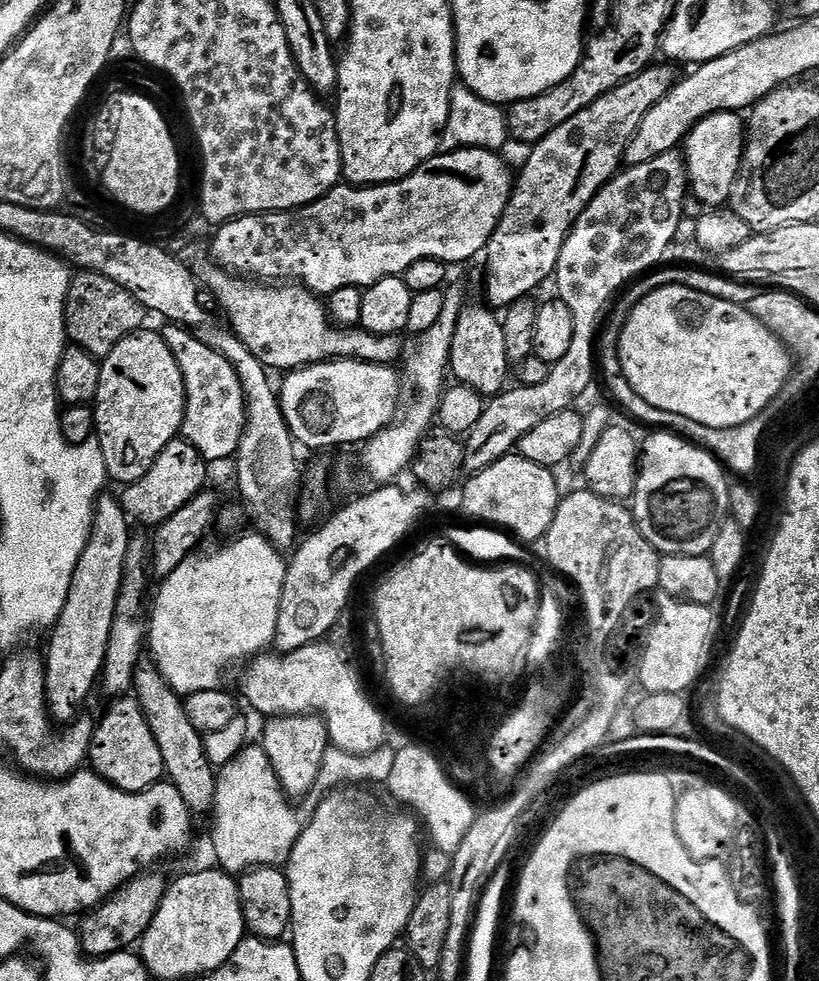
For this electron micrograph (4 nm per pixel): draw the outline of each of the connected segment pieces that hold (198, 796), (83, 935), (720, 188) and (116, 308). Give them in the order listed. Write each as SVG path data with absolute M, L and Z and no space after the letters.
M139 665L134 671L132 692L144 712L151 733L154 734L154 740L162 753L165 775L175 785L182 800L195 815L209 815L216 794L216 772L214 768L212 770L206 754L203 742L205 739L188 720L179 693L173 691L162 679L155 665L144 665Z
M145 870L139 873L81 919L85 920L81 922L80 928L78 927L78 943L85 956L113 956L116 952L123 952L139 945L166 891L166 879L164 880L162 873L156 871Z
M716 112L698 121L682 145L691 195L712 210L731 201L734 182L740 177L746 143L746 124L740 118L735 112Z
M80 270L73 275L64 303L64 330L75 347L97 358L106 357L118 342L122 342L122 338L145 327L144 316L145 308L130 293L122 290L118 282L97 272Z

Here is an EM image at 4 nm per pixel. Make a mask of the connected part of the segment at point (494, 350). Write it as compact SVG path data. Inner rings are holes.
M468 304L462 310L452 337L449 371L452 376L454 374L453 379L457 383L474 389L485 398L491 398L503 391L510 361L499 317L489 307L483 307Z

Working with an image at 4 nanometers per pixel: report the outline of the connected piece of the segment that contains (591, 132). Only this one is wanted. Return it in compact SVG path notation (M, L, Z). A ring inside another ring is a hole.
M656 62L651 66L644 68L634 78L630 78L626 82L622 82L614 90L610 90L606 94L602 94L600 98L594 102L590 102L590 106L586 106L586 110L578 110L578 114L574 114L574 118L570 118L570 122L562 122L562 126L558 126L558 130L550 130L550 134L546 134L546 138L542 138L538 143L531 145L528 161L524 164L524 169L518 172L512 185L512 197L508 200L506 210L502 214L502 218L498 222L498 226L494 230L494 234L488 239L488 247L486 249L486 257L488 256L488 285L485 286L484 292L488 295L487 303L493 309L503 310L509 308L514 302L531 297L532 291L539 286L543 280L551 281L556 275L556 267L558 266L558 254L562 254L562 246L566 242L568 233L571 232L576 224L576 219L586 210L586 206L591 200L600 193L601 188L621 171L624 151L629 142L632 141L632 135L638 130L638 126L642 122L642 118L651 108L661 100L665 94L669 92L672 85L678 79L677 69L668 62Z

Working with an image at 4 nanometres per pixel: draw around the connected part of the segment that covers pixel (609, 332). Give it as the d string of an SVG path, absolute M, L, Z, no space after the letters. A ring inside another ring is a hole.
M661 267L660 269L642 276L638 281L630 284L628 288L616 298L605 315L605 321L598 337L598 364L600 367L600 374L603 374L604 382L609 392L626 411L644 420L650 420L653 417L656 418L658 413L655 408L652 408L635 390L633 390L630 384L626 382L624 375L621 374L620 355L617 352L617 344L620 341L621 332L626 326L626 322L629 321L634 306L636 306L642 298L646 297L647 294L650 294L656 289L661 289L662 286L684 285L687 288L698 290L699 292L707 292L710 288L707 276L698 270L688 272L684 268L663 268L664 267Z

